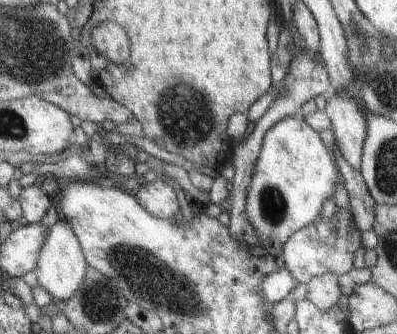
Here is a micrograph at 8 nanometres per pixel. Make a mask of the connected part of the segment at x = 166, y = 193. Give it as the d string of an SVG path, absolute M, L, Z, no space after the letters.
M157 178L149 184L142 185L135 193L139 203L150 214L163 219L172 219L181 211L181 201L175 187L163 178Z

